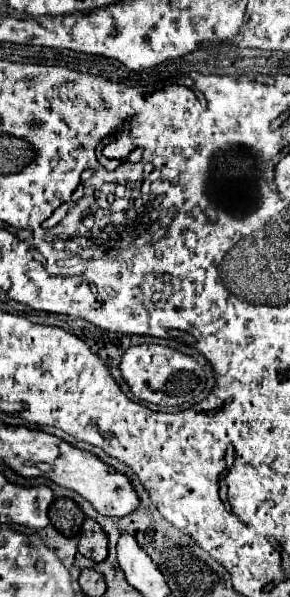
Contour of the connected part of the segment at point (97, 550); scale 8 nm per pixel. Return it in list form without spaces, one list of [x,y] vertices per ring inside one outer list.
[[[85,519],[81,527],[79,551],[91,561],[103,561],[107,557],[107,535],[93,519]]]

